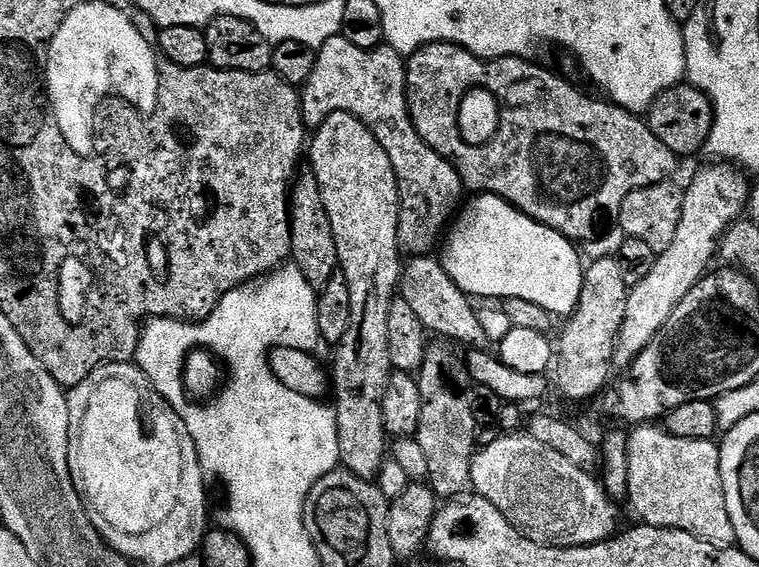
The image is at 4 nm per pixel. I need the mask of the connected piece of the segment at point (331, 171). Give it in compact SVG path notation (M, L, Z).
M331 112L319 128L315 129L310 140L310 156L312 152L312 172L316 175L316 184L320 187L322 211L330 218L330 230L334 234L334 242L338 250L339 275L352 280L350 304L356 304L356 324L350 327L360 328L364 324L364 308L368 308L368 300L372 300L372 288L368 284L388 284L388 296L397 299L402 271L402 249L398 238L398 218L400 217L400 191L394 178L394 166L390 166L390 158L386 158L386 150L378 146L378 138L361 120L345 112Z

